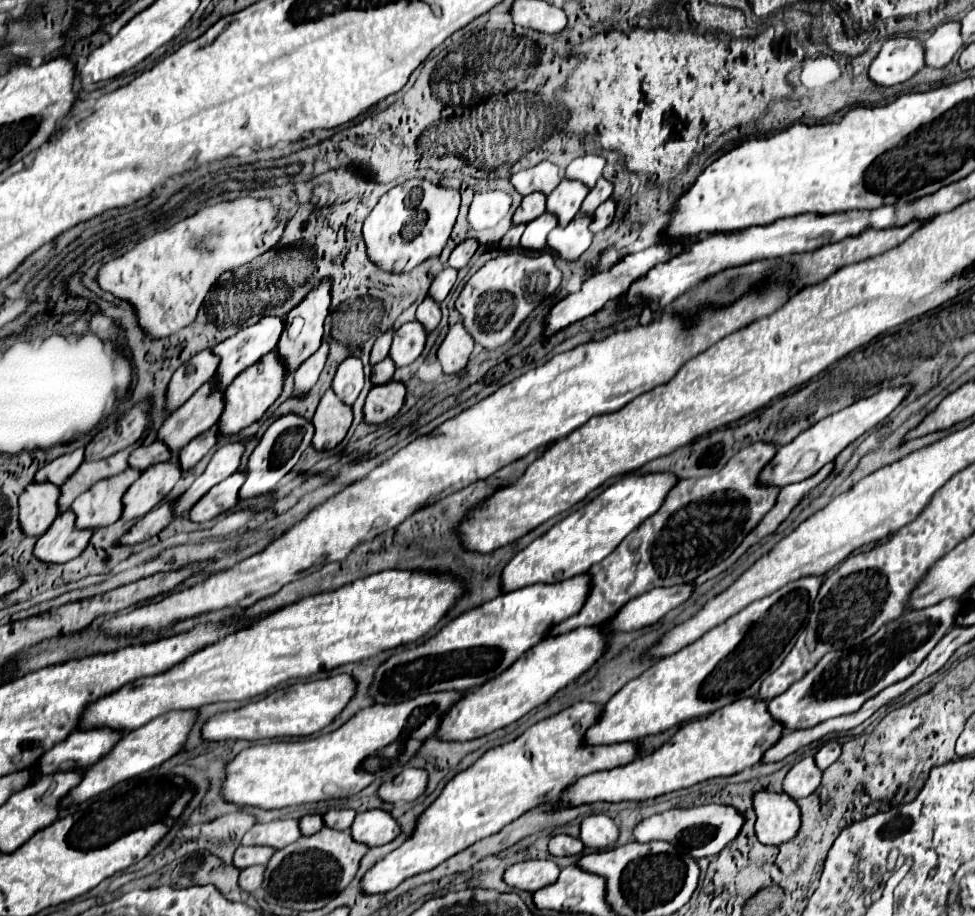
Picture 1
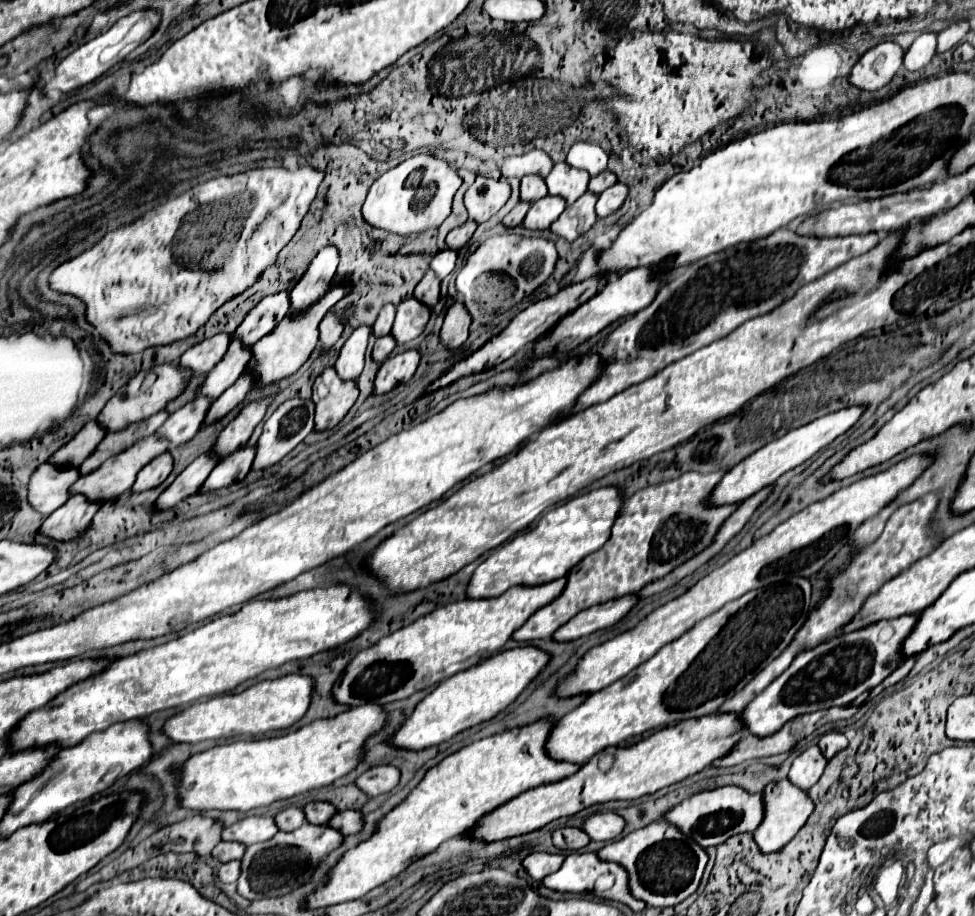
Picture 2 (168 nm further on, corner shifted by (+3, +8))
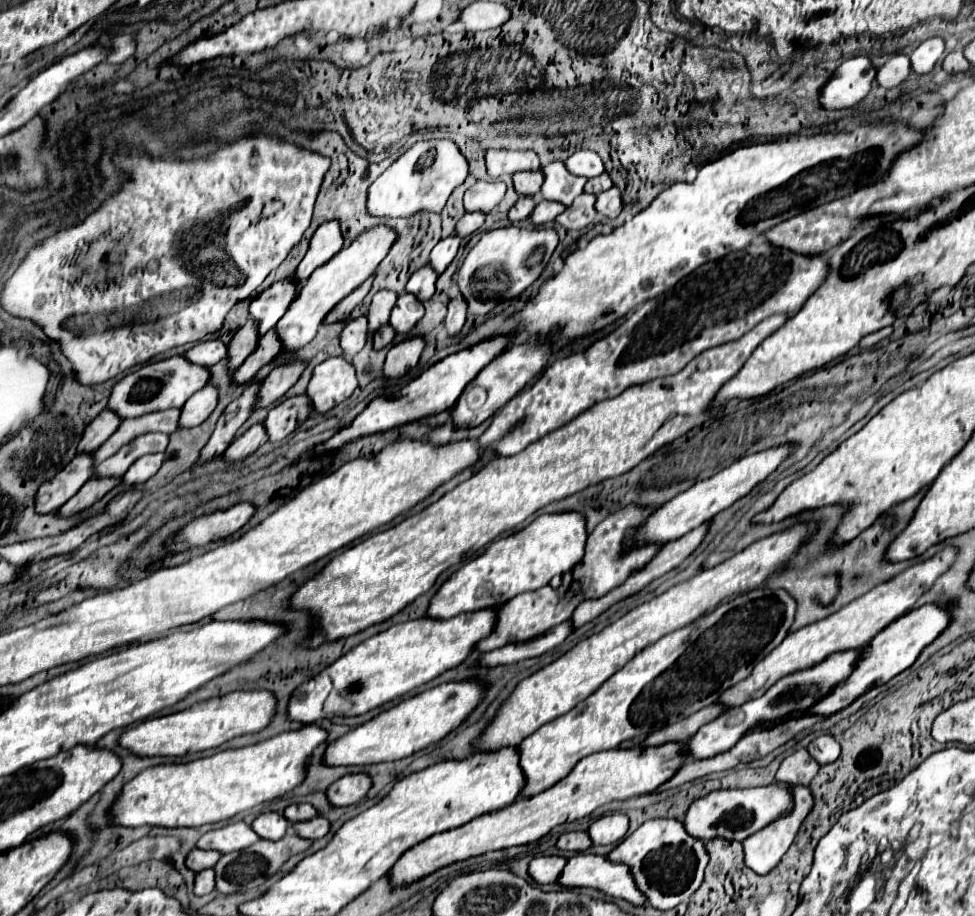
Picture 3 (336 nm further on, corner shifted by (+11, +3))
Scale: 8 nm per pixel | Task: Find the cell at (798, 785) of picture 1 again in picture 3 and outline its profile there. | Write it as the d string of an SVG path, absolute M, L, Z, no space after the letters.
M797 749L793 755L785 757L777 771L777 781L787 781L789 785L809 785L817 775L819 763L813 761L807 749Z

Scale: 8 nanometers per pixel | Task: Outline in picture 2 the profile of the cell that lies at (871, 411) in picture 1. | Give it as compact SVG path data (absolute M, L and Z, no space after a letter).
M851 406L833 414L827 414L823 418L817 418L801 428L789 430L783 438L773 440L773 444L767 444L765 448L759 448L757 452L753 452L751 456L743 458L737 466L733 466L713 488L713 492L709 494L709 498L705 500L705 504L709 506L725 506L725 504L739 504L741 500L753 496L755 492L763 490L765 486L773 484L779 476L783 476L785 472L789 472L791 468L803 464L805 460L809 460L813 454L817 454L821 448L825 448L827 444L831 444L837 436L841 436L843 432L847 432L863 414L861 406Z

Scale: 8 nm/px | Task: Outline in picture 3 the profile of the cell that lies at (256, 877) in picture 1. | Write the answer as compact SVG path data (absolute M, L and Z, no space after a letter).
M205 869L201 873L197 873L195 877L195 893L197 895L207 895L215 889L215 873L213 869Z

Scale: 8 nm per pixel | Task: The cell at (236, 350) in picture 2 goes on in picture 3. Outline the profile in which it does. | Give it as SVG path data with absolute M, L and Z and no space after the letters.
M249 319L231 339L231 343L227 345L227 367L231 371L239 369L241 363L245 361L245 357L249 357L249 353L253 353L253 349L257 347L257 323L253 319Z

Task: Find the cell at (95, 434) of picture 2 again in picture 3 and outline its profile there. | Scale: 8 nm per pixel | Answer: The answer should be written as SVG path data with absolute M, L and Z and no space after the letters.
M105 409L101 415L97 415L87 427L85 433L77 445L79 453L93 453L99 449L99 445L109 439L109 435L115 433L115 429L119 427L121 419L115 413L109 413L109 409Z

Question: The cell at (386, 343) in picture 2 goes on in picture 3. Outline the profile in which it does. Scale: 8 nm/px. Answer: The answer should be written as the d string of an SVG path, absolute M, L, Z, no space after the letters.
M383 325L379 331L375 331L375 335L373 335L373 347L375 349L383 349L383 347L387 347L391 341L393 341L393 337L395 337L395 331L389 327L389 325Z

